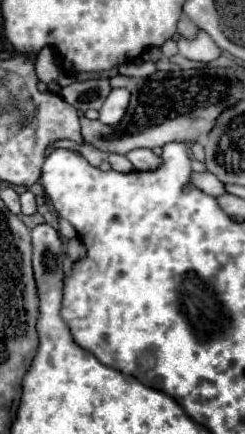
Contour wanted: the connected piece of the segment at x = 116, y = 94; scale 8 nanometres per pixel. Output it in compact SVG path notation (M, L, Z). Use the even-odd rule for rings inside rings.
M113 88L107 102L99 110L99 120L103 124L109 124L109 126L119 124L121 118L125 116L127 104L129 104L129 90L127 88Z

